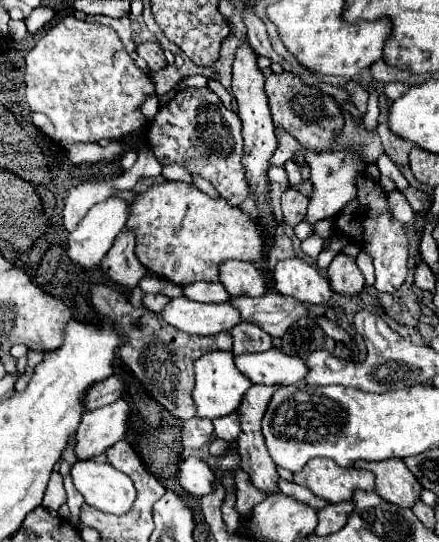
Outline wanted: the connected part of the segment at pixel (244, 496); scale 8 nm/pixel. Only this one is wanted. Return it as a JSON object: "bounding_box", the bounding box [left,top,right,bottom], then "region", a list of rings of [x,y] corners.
{"bounding_box":[236,472,264,516],"region":[[[236,472],[236,508],[238,508],[238,514],[244,516],[244,512],[250,512],[256,504],[260,504],[260,500],[264,500],[264,492],[256,490],[250,480],[248,480],[248,474],[244,472]]]}

